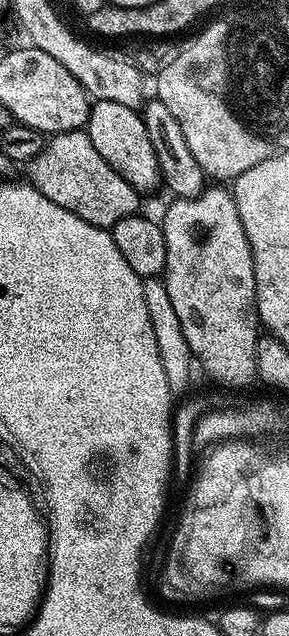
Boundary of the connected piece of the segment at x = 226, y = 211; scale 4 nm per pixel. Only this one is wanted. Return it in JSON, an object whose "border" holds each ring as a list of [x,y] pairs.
{"border":[[[212,185],[207,189],[195,195],[192,199],[173,198],[172,204],[164,211],[164,219],[162,218],[162,226],[164,228],[164,236],[166,237],[166,265],[164,266],[164,274],[162,276],[166,285],[166,293],[170,293],[170,301],[174,305],[174,310],[178,312],[178,321],[182,325],[182,333],[186,333],[186,345],[190,345],[195,362],[197,364],[204,363],[204,367],[208,370],[208,375],[212,379],[217,379],[220,385],[231,389],[244,389],[251,379],[257,378],[256,373],[256,341],[258,332],[261,330],[262,324],[260,315],[256,311],[256,278],[254,277],[254,261],[252,260],[252,249],[250,241],[246,235],[246,229],[242,227],[242,221],[238,217],[238,209],[236,202],[232,199],[231,190],[222,188],[220,185]]]}

